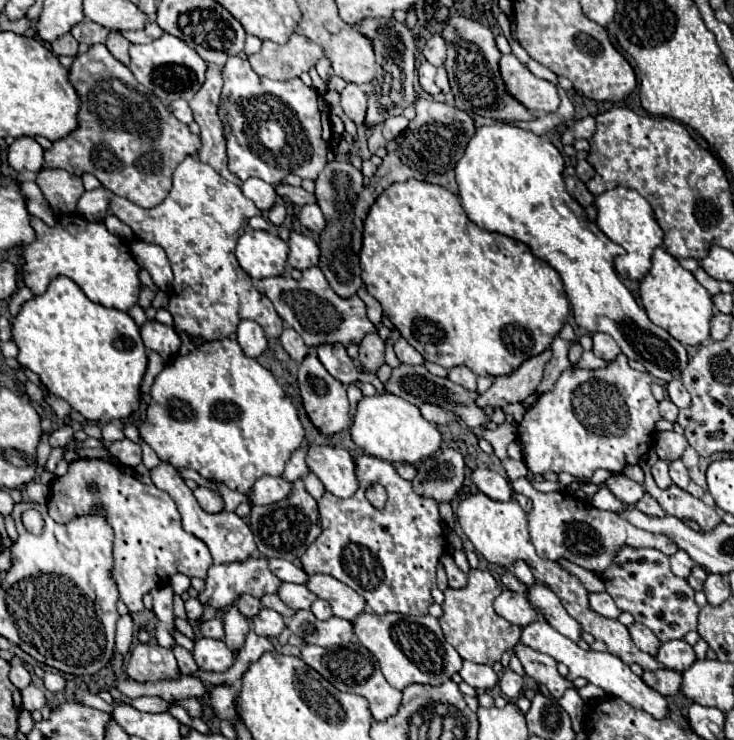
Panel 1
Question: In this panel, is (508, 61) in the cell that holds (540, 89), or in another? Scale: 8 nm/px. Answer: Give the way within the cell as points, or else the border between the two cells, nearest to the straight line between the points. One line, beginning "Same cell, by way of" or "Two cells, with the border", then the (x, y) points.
Same cell, by way of (531, 91)

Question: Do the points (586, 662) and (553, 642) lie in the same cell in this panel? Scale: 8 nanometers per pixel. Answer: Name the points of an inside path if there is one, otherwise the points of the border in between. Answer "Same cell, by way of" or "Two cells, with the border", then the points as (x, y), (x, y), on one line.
Same cell, by way of (582, 662)

